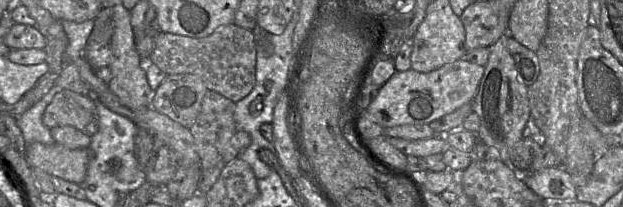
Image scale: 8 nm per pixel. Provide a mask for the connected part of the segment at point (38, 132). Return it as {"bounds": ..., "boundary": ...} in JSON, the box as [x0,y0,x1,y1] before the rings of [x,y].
{"bounds":[16,85,60,145],"boundary":[[[53,85],[38,102],[21,115],[16,116],[17,125],[22,132],[26,145],[34,142],[43,144],[53,144],[55,142],[50,134],[50,129],[43,124],[42,117],[46,107],[58,91],[60,91],[59,87]]]}

